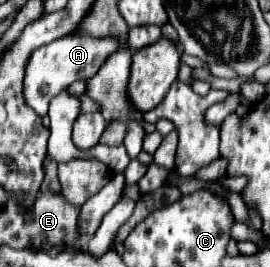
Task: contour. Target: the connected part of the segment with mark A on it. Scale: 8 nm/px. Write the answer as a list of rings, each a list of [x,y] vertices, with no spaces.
[[[67,35],[35,49],[25,67],[23,97],[27,105],[31,105],[37,115],[43,117],[49,109],[49,101],[59,95],[59,91],[65,91],[73,81],[89,79],[95,75],[95,71],[103,65],[103,59],[113,51],[117,51],[115,39],[95,39],[91,35]]]

